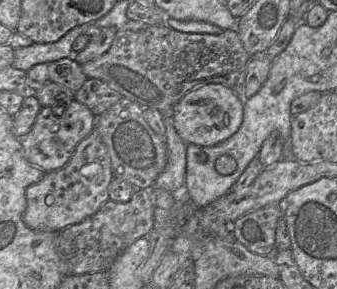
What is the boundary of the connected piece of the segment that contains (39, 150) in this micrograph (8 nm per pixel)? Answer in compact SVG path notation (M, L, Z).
M77 101L63 107L42 108L33 128L22 140L26 159L44 173L63 169L73 157L77 146L95 131L96 120L96 115Z

